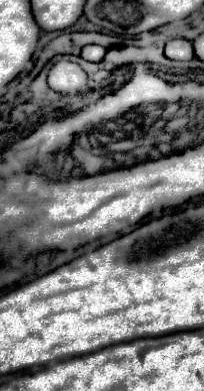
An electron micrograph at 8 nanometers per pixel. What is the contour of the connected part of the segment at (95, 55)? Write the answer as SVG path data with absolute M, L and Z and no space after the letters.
M86 45L84 49L82 49L82 59L86 59L86 61L102 61L104 59L104 55L106 55L106 47L100 47L100 45Z

